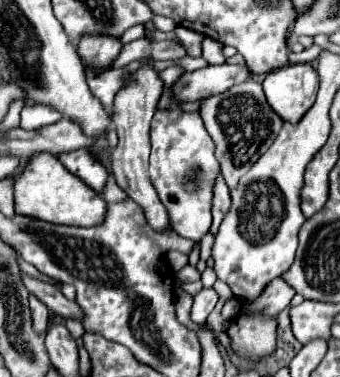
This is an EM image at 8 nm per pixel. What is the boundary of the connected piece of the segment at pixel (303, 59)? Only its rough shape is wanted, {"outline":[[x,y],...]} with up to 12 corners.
{"outline":[[313,44],[300,53],[291,52],[290,63],[317,60],[322,48]]}

